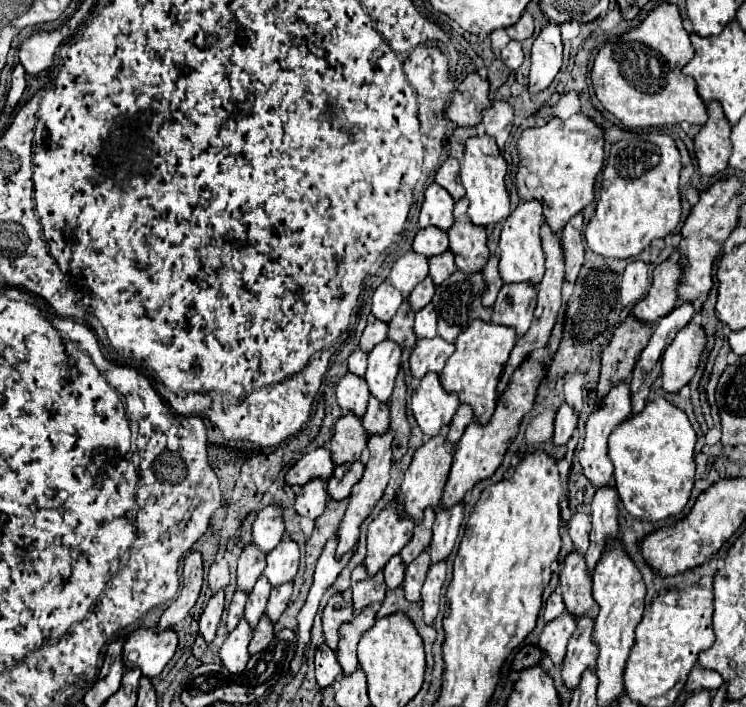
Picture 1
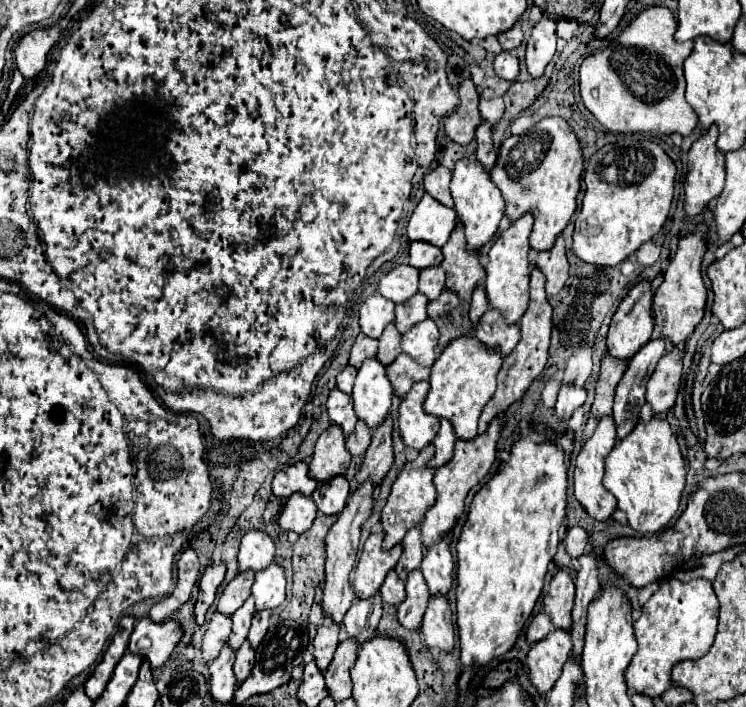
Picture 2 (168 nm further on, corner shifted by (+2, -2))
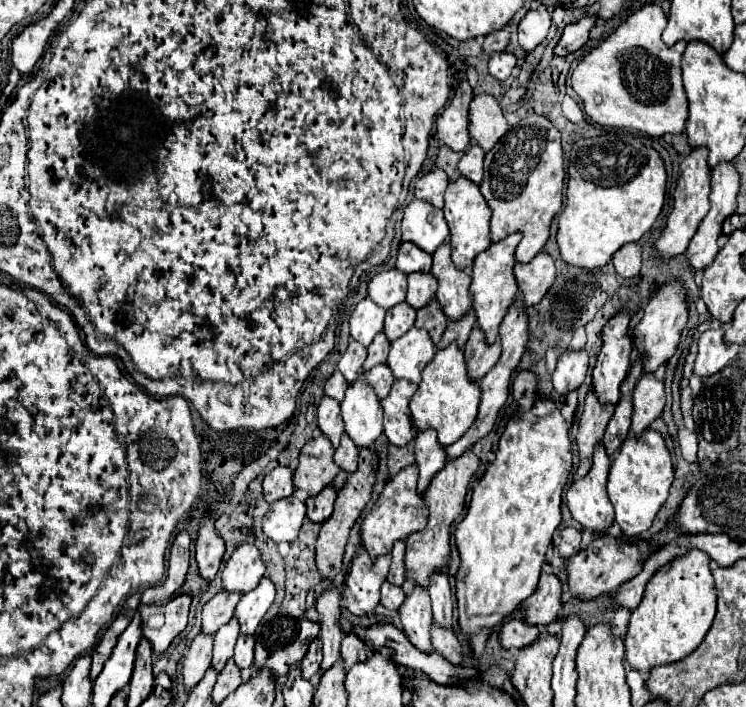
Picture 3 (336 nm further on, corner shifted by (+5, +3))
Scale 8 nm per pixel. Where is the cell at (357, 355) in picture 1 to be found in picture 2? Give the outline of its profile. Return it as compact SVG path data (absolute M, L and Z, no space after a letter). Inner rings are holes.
M346 366L338 376L336 376L336 388L342 390L344 394L352 392L354 386L354 378L356 378L356 370L352 370L352 366Z

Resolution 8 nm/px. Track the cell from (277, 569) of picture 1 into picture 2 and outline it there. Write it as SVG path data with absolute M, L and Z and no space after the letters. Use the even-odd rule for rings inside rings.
M272 564L268 566L268 570L256 574L256 580L252 584L256 612L280 606L284 602L284 590L286 590L286 578L284 570L278 564Z

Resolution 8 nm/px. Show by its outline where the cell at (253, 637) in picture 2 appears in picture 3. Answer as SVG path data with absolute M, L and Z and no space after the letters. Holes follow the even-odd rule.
M255 635L253 637L239 637L235 645L235 663L241 669L249 669L253 665L253 647L255 647Z

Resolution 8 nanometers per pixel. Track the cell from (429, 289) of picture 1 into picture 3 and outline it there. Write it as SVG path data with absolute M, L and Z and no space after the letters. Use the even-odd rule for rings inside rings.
M407 301L397 303L393 309L389 309L385 317L385 329L383 329L389 341L395 341L403 333L407 333L415 325L415 315L417 311Z

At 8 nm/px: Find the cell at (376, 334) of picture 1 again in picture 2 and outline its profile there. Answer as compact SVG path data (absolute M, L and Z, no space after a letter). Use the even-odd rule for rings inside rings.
M358 334L356 342L352 346L352 352L350 352L350 366L354 366L358 370L366 358L374 358L376 346L378 346L378 340L364 338L364 334Z

